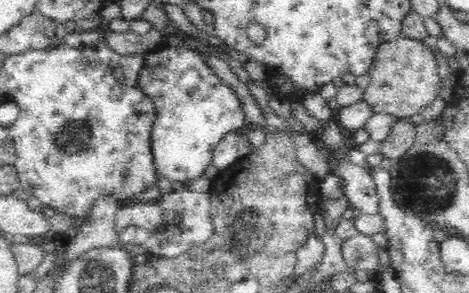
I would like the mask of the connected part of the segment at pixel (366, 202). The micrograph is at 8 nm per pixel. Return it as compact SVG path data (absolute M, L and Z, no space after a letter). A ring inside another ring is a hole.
M336 116L327 120L320 120L320 123L322 123L320 135L317 135L316 137L313 133L310 134L320 152L324 154L324 159L326 160L326 163L328 163L328 167L330 167L330 174L334 174L334 176L340 179L343 196L353 206L353 212L358 214L378 212L379 197L374 175L370 173L368 167L358 165L350 159L350 149L348 148L348 145L346 145L344 131L342 131L342 127L340 127L341 123Z

